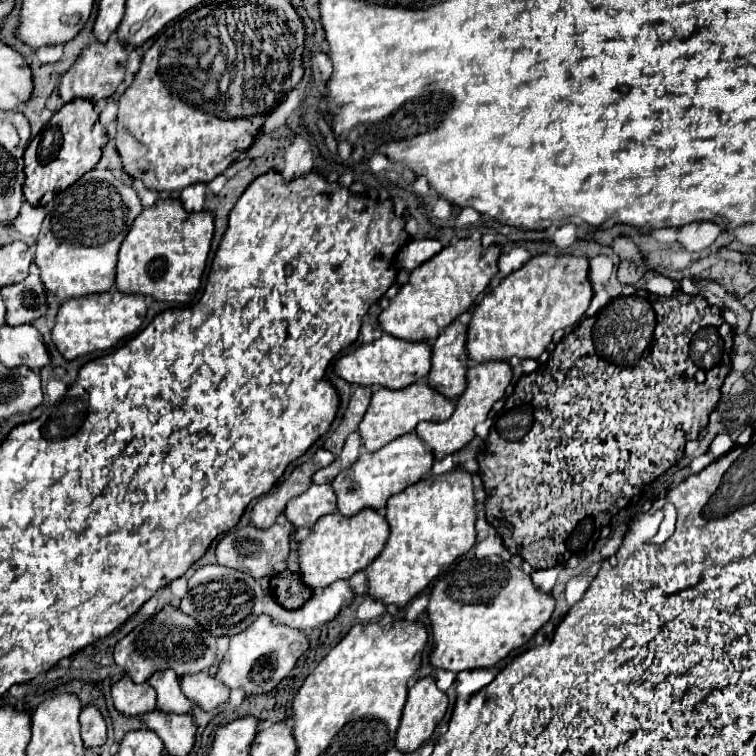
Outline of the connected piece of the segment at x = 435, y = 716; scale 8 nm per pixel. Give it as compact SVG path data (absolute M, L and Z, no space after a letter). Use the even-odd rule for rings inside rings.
M422 678L408 690L402 722L396 732L396 750L414 752L426 742L448 708L448 696L438 690L434 678Z

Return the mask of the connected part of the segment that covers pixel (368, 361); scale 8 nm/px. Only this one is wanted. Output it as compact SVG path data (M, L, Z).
M384 334L382 338L364 344L354 352L338 358L338 362L334 364L334 372L348 384L358 384L358 386L378 384L384 388L400 390L414 384L416 380L424 378L430 372L430 346L426 342L416 344L416 342L406 342L390 334Z

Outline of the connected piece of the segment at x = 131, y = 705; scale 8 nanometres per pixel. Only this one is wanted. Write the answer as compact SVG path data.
M122 676L112 684L112 702L124 716L142 716L156 708L156 692L148 682L134 684L128 676Z

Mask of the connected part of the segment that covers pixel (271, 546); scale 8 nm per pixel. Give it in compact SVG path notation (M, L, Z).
M252 524L238 528L238 530L230 530L228 534L224 534L216 546L216 562L220 566L228 566L234 570L242 570L248 572L250 576L254 576L256 580L260 580L262 576L272 572L272 566L276 562L286 560L288 552L290 552L290 532L292 532L292 524L284 524L284 526L270 526L268 530L258 530L252 528Z

